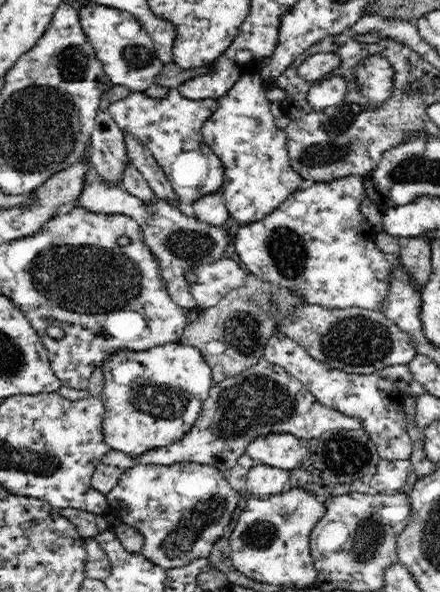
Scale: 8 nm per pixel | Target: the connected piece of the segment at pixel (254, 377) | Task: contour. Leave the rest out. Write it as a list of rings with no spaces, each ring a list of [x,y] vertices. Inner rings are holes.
[[[264,357],[239,375],[213,384],[206,400],[204,411],[181,441],[165,448],[153,449],[139,459],[130,459],[125,453],[110,449],[97,464],[92,475],[92,488],[106,495],[119,483],[125,470],[137,463],[170,466],[174,462],[191,462],[216,467],[226,474],[246,453],[246,445],[253,438],[290,433],[311,440],[329,430],[356,430],[363,427],[363,418],[325,406],[293,374]]]

